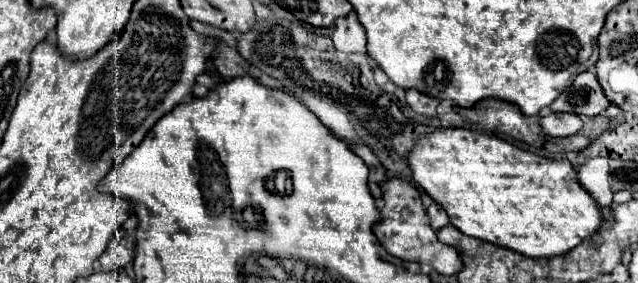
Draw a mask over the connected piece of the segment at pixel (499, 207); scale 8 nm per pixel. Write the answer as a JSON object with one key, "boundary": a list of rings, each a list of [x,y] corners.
{"boundary":[[[447,128],[421,138],[407,158],[415,182],[445,208],[451,224],[463,234],[509,248],[531,258],[561,256],[583,240],[591,238],[603,224],[597,202],[577,180],[577,170],[569,160],[553,160],[523,150],[495,136],[477,134],[467,128]]]}

